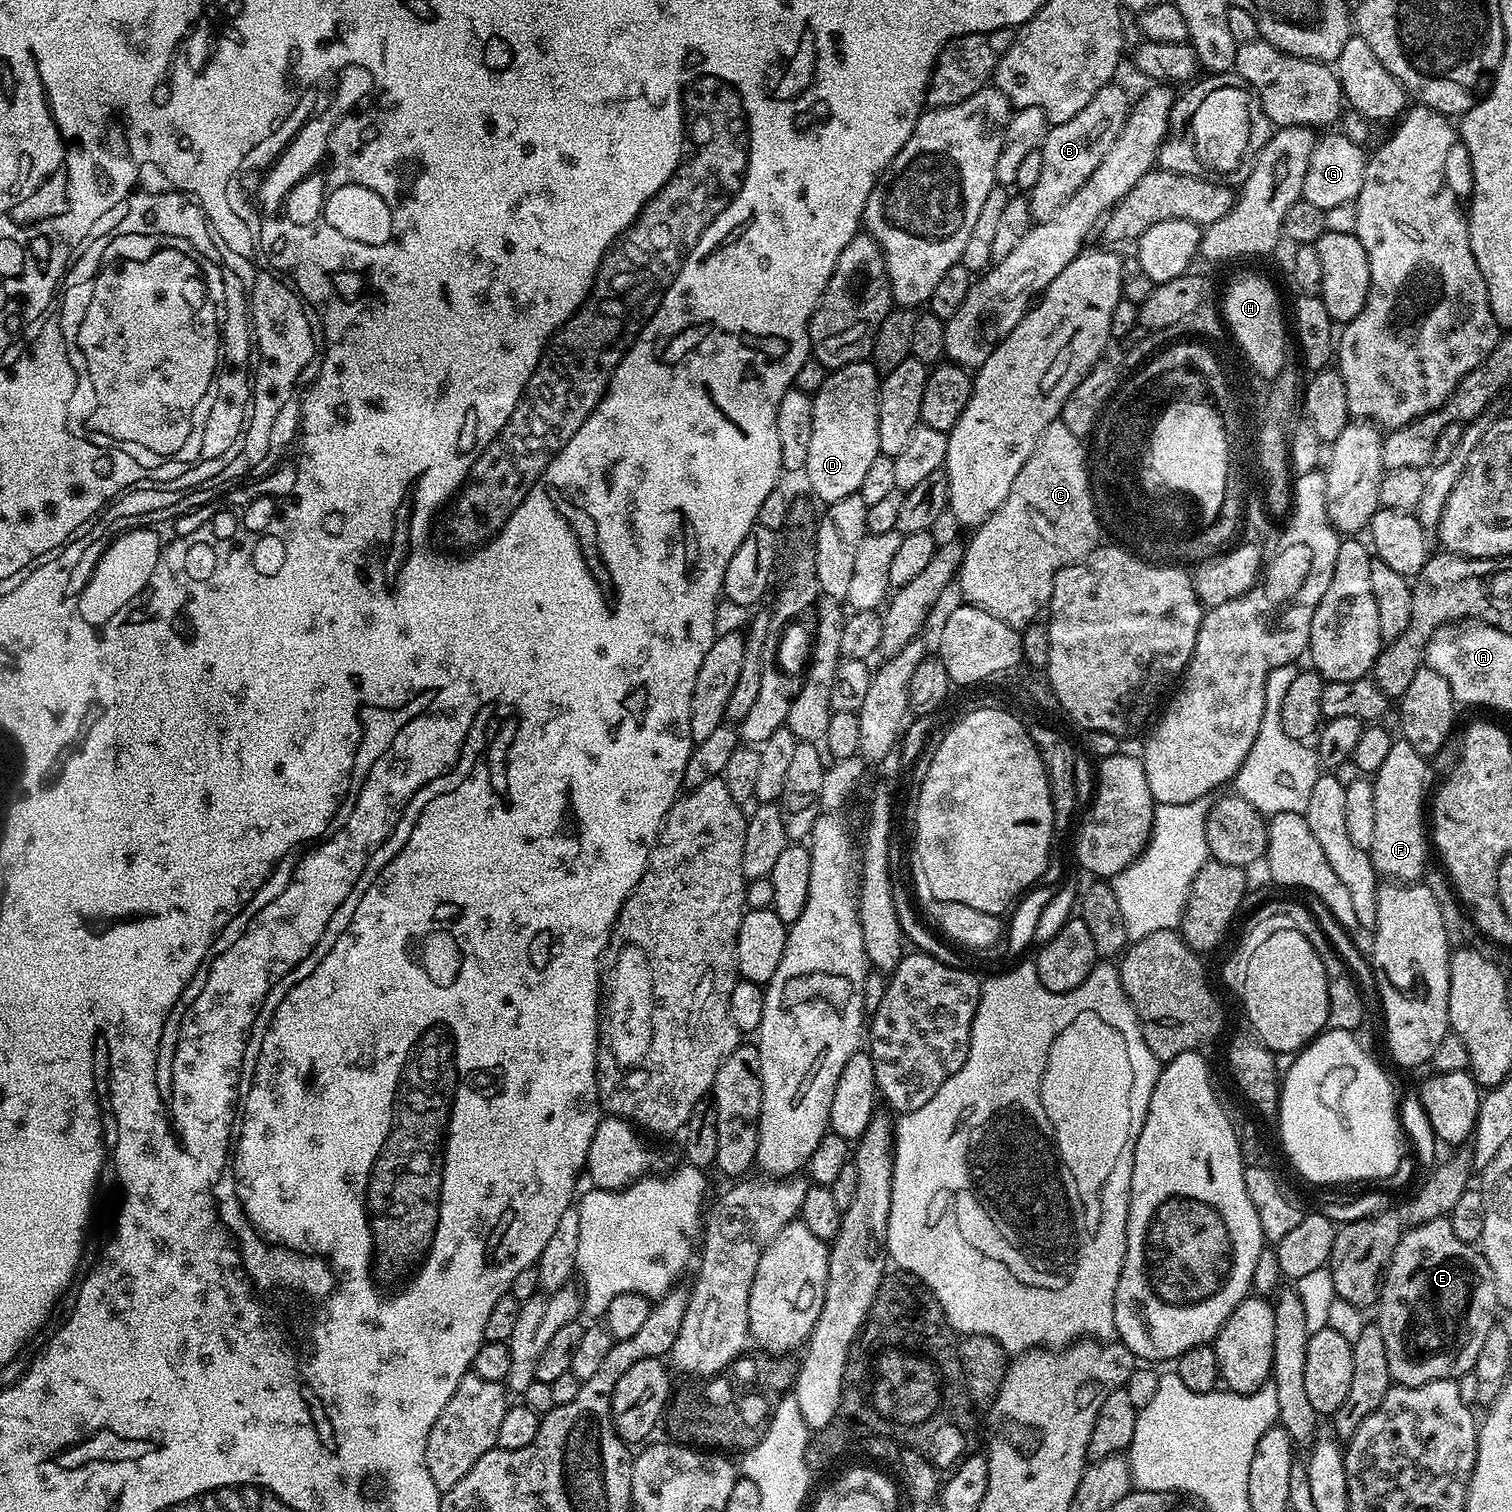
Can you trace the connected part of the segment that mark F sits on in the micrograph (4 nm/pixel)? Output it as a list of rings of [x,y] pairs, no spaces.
[[[1397,739],[1390,746],[1390,755],[1382,761],[1382,770],[1374,774],[1374,842],[1370,849],[1372,864],[1381,877],[1392,882],[1416,882],[1423,877],[1429,867],[1428,848],[1430,852],[1430,832],[1426,827],[1426,801],[1430,796],[1428,783],[1432,780],[1432,768],[1429,761],[1414,746],[1404,739]]]

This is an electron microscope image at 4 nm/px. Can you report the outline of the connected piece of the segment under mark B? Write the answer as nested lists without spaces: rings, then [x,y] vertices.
[[[1113,82],[1102,86],[1070,122],[1062,122],[1049,127],[1044,136],[1044,142],[1038,151],[1042,154],[1042,175],[1038,182],[1030,189],[1028,205],[1033,221],[1049,220],[1055,212],[1062,210],[1078,190],[1098,170],[1098,162],[1106,158],[1106,150],[1114,146],[1118,134],[1122,134],[1124,124],[1128,120],[1130,111],[1130,99],[1128,92],[1119,82]]]

